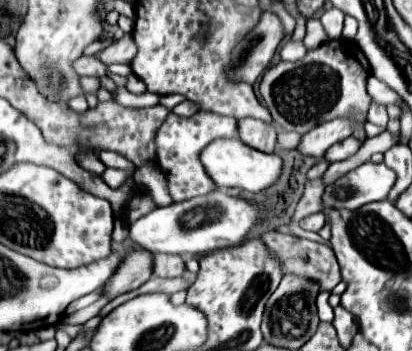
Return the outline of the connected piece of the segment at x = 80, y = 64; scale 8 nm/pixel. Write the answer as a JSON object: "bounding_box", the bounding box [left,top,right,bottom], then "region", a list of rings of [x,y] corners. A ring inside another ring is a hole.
{"bounding_box":[72,57,106,77],"region":[[[80,57],[78,61],[74,61],[72,63],[72,67],[74,67],[74,71],[80,75],[80,77],[84,77],[84,75],[94,75],[94,77],[102,77],[102,75],[106,75],[106,65],[104,63],[100,63],[96,57]]]}

